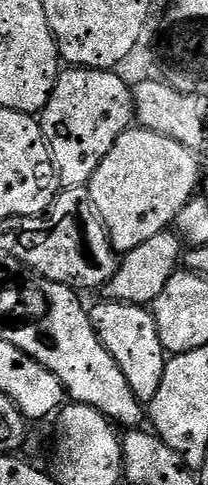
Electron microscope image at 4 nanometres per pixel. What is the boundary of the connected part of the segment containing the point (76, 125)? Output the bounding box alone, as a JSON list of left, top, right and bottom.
[41,66,133,188]

